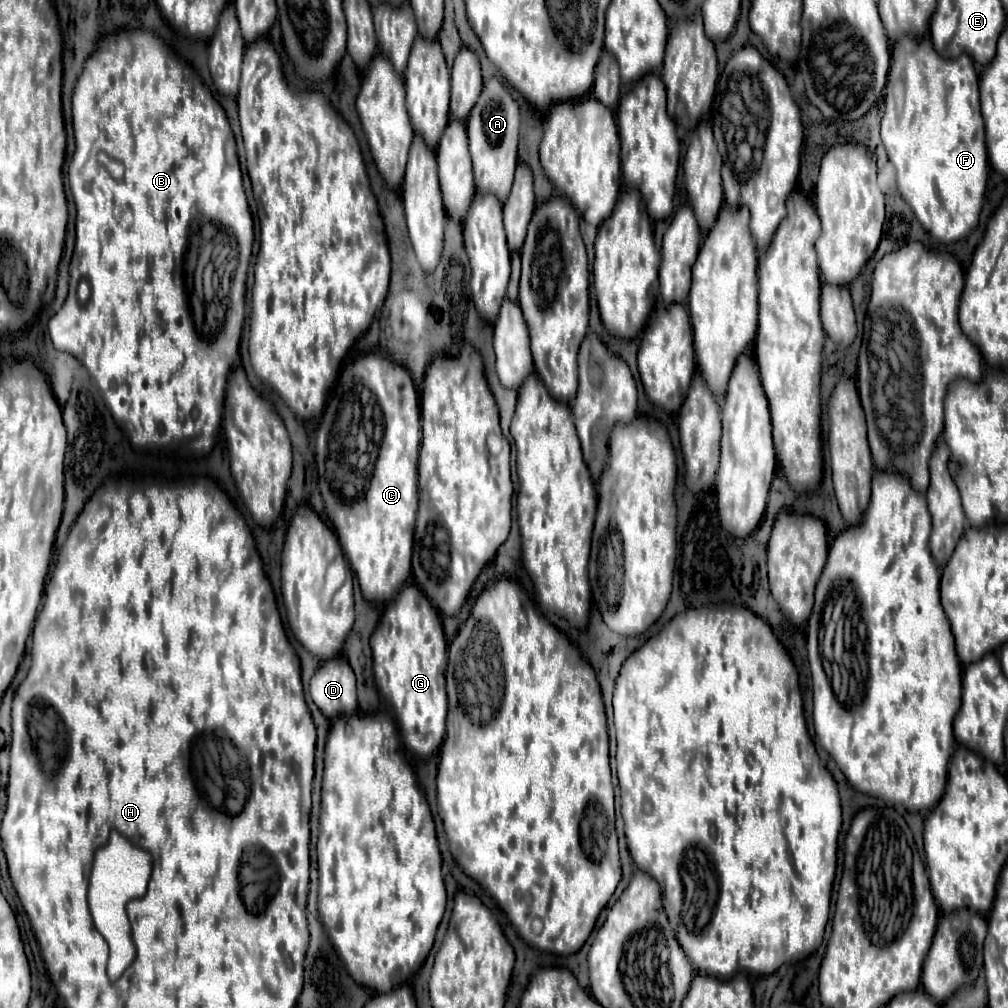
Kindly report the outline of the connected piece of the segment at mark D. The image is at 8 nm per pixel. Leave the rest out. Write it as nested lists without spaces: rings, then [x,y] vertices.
[[[345,656],[321,662],[311,678],[311,698],[327,718],[353,714],[357,710],[355,674]]]

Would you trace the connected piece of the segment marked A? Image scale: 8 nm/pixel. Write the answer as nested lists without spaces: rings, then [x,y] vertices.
[[[489,78],[483,84],[481,96],[467,118],[467,136],[469,136],[469,152],[473,160],[475,172],[475,188],[477,192],[489,192],[499,196],[505,202],[507,192],[513,184],[513,174],[517,166],[517,138],[519,138],[519,104],[509,94],[509,90],[497,78]]]

